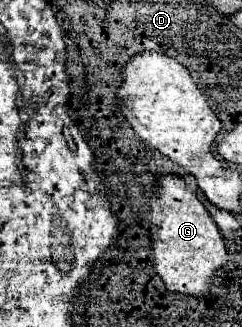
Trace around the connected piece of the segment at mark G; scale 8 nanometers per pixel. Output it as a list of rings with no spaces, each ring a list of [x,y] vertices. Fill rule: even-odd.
[[[160,173],[158,177],[162,179],[158,181],[158,195],[150,201],[154,255],[152,267],[168,291],[178,291],[194,297],[206,295],[214,271],[226,261],[226,245],[222,233],[182,177],[174,173]]]

